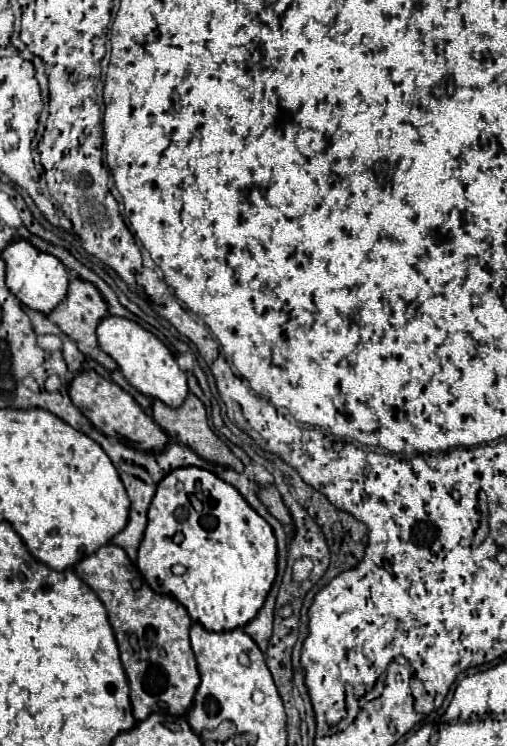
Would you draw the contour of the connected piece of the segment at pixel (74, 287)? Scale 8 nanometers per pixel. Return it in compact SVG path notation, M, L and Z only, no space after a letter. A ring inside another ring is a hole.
M71 278L69 282L69 290L67 290L67 296L61 304L57 304L57 308L53 308L53 312L49 314L49 320L53 324L57 324L75 344L81 352L85 352L85 356L97 360L99 364L103 364L107 370L117 370L117 364L111 356L107 356L103 350L99 350L99 344L97 344L97 336L95 336L95 328L97 324L101 322L101 318L107 314L107 302L103 300L101 292L87 280L81 280L81 278Z

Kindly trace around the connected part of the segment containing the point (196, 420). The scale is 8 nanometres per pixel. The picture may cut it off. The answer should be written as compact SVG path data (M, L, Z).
M189 394L179 408L169 408L169 406L163 404L161 400L153 400L153 418L155 418L155 422L167 432L167 436L169 436L171 442L179 442L179 444L185 444L185 446L193 448L201 458L205 458L205 460L209 460L209 462L223 464L223 466L227 466L227 468L233 468L233 470L237 470L237 472L243 472L243 462L241 462L241 460L227 448L227 444L225 444L221 438L217 438L217 436L213 434L213 430L209 428L205 406L203 406L203 402L201 402L195 394Z

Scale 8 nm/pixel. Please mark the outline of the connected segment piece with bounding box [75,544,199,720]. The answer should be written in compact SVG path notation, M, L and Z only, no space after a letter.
M105 544L93 556L75 564L77 576L89 584L107 608L113 626L123 670L131 688L131 710L135 720L165 710L169 714L185 714L191 708L199 686L197 662L189 642L191 618L183 604L171 596L155 594L125 550L117 544Z

